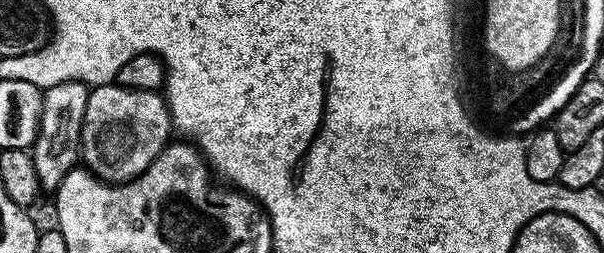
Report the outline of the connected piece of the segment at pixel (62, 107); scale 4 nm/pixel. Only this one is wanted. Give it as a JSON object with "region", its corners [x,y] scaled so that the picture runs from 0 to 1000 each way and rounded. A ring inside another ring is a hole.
{"region":[[[132,316],[99,324],[99,340],[86,340],[70,368],[63,538],[48,605],[60,656],[60,704],[71,751],[93,751],[99,719],[106,719],[106,704],[131,644],[139,419],[146,419],[147,383],[149,348]]]}

